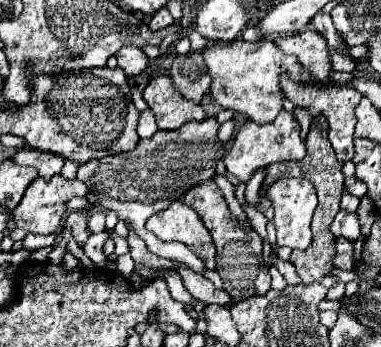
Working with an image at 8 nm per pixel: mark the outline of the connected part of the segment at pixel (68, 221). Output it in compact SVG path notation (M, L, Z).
M78 210L78 212L70 212L64 218L64 228L68 226L72 230L72 238L74 240L88 240L90 238L90 230L88 230L88 220L90 220L90 212L88 210Z

